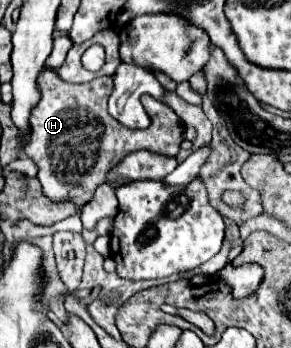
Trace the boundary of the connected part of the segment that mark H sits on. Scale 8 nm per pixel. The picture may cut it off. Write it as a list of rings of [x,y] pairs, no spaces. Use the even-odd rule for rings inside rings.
[[[54,70],[40,72],[40,104],[32,110],[32,138],[24,146],[24,154],[38,166],[42,192],[52,202],[70,200],[82,208],[92,200],[96,188],[108,180],[108,172],[130,152],[152,150],[164,156],[178,154],[184,140],[184,122],[160,100],[142,96],[150,126],[146,130],[130,130],[106,110],[112,86],[112,76],[94,78],[86,84],[70,84],[62,82]]]

